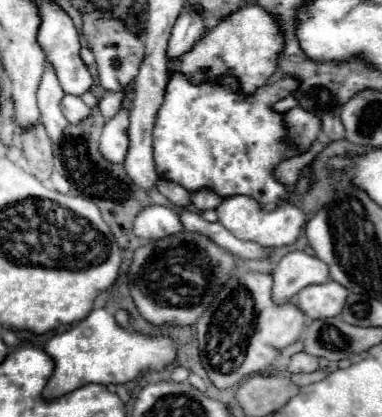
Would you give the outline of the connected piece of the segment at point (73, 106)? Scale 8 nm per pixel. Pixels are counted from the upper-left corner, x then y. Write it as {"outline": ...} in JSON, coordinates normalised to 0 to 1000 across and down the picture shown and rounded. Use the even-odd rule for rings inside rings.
{"outline":[[[183,225],[162,235],[162,269],[183,297],[204,297],[236,278],[236,259],[204,230],[183,230]]]}

